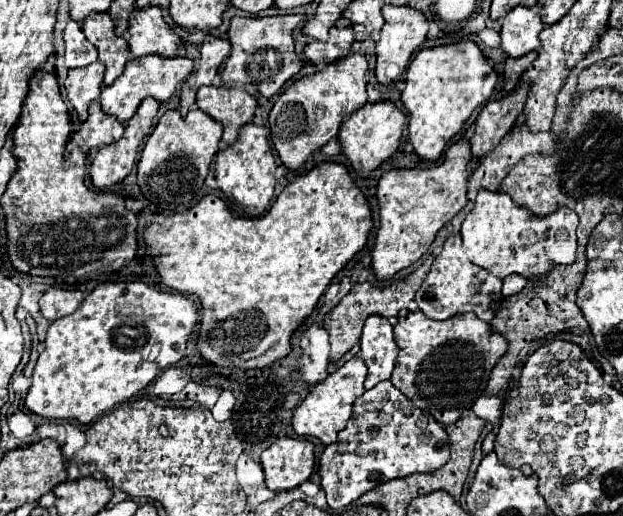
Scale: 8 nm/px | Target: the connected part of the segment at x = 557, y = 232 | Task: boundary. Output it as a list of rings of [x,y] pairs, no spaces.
[[[481,189],[473,211],[465,217],[461,227],[461,239],[471,263],[487,269],[491,275],[505,279],[511,273],[531,277],[543,277],[551,265],[571,265],[577,253],[577,229],[579,217],[571,209],[559,209],[543,219],[529,217],[523,207],[515,207],[509,195],[491,193]]]

